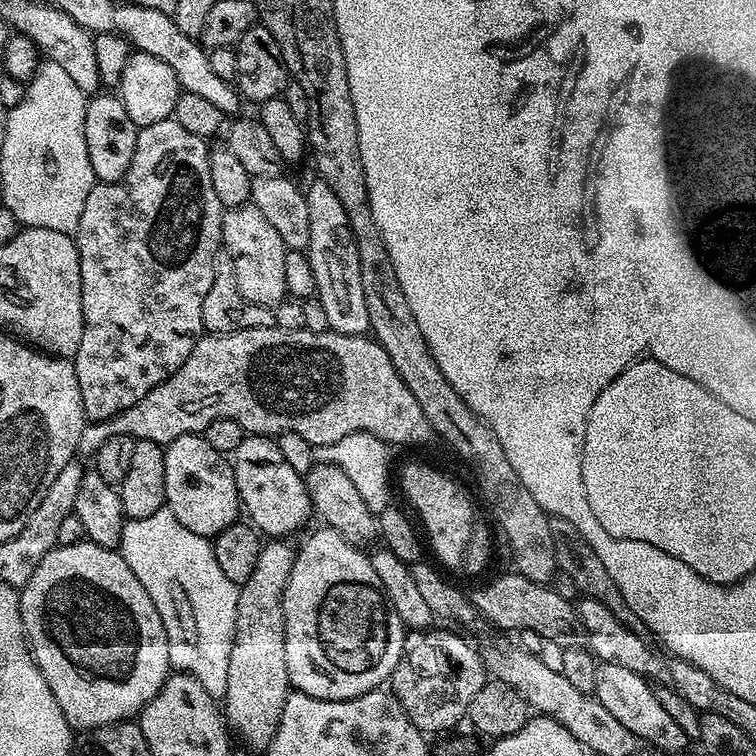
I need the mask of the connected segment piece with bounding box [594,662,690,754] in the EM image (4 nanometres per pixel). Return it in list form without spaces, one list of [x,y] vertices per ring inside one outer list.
[[[597,663],[594,686],[596,700],[602,702],[602,706],[606,706],[606,710],[610,710],[610,714],[614,714],[614,718],[618,718],[618,722],[622,722],[626,730],[630,730],[630,734],[646,738],[646,742],[658,746],[658,750],[665,754],[680,752],[690,744],[686,732],[670,718],[668,711],[658,702],[655,697],[656,688],[644,677],[634,674],[634,670],[626,670],[626,666],[617,664]]]

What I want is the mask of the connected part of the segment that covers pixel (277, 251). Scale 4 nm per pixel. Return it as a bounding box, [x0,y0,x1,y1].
[220,202,289,309]

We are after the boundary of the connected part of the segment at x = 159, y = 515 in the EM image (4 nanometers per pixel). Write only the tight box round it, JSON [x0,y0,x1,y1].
[120,506,240,698]

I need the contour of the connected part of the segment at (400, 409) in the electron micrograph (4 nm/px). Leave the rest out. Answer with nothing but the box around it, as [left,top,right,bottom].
[77,327,438,457]

